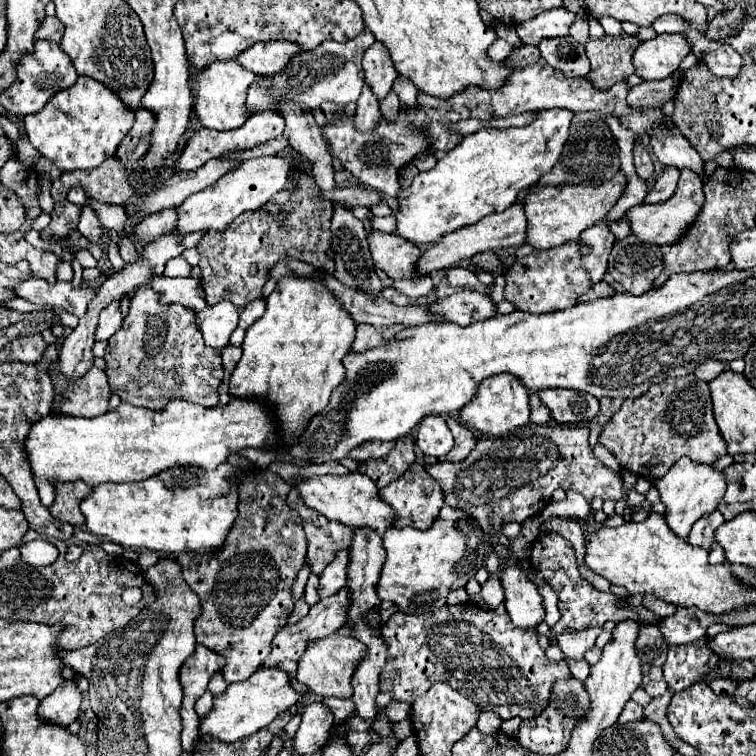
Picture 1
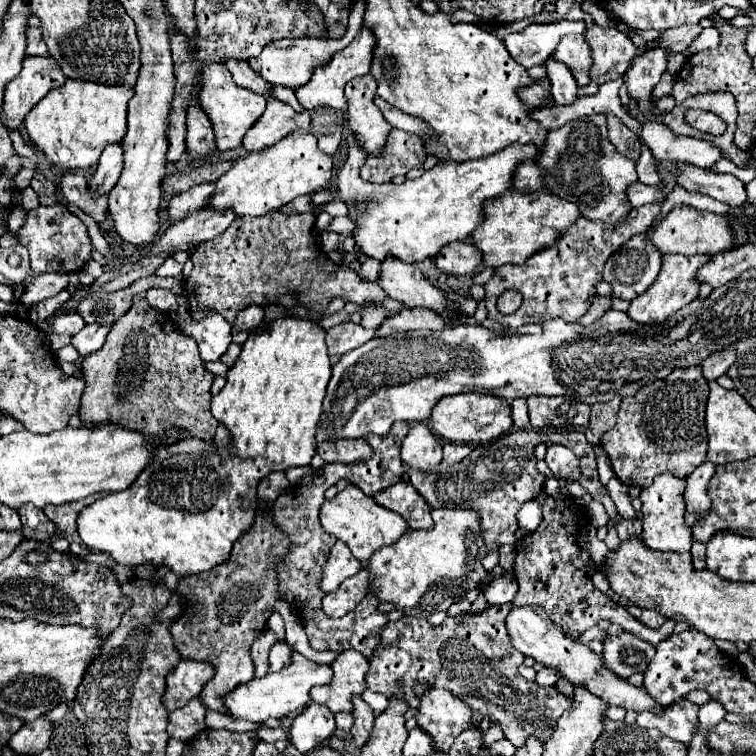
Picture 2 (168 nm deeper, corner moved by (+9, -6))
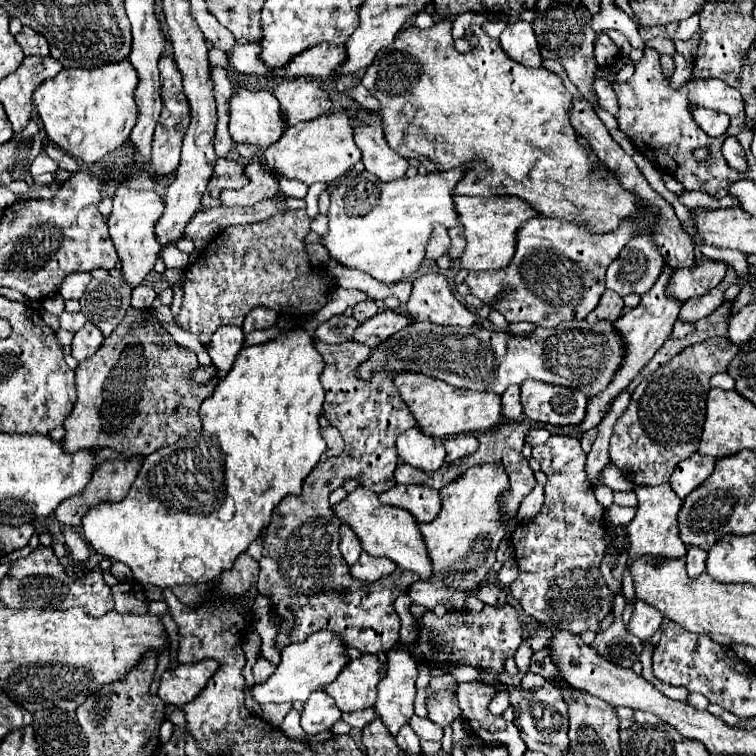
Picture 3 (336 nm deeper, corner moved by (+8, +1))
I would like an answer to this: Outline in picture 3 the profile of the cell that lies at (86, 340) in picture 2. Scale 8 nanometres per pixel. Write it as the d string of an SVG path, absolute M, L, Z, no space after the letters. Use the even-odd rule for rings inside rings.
M87 322L87 324L85 324L79 332L75 332L75 336L73 336L73 342L71 342L73 352L71 352L71 356L73 356L75 360L83 362L87 356L93 356L93 354L99 350L101 342L103 342L103 334L99 332L99 328L97 328L95 324Z

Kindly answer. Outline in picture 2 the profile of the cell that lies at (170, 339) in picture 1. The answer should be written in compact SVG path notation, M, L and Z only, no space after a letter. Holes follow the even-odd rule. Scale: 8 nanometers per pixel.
M138 299L132 309L122 315L110 329L104 347L98 353L84 357L82 361L82 377L86 389L80 401L80 423L88 429L104 423L114 423L130 431L138 431L146 435L146 441L160 443L160 437L150 435L164 435L170 427L178 427L184 431L184 439L196 437L204 443L212 443L216 435L216 419L210 415L210 401L212 401L212 381L214 375L204 369L202 359L198 355L198 345L192 337L180 333L172 321L164 327L164 313L152 309L144 299Z

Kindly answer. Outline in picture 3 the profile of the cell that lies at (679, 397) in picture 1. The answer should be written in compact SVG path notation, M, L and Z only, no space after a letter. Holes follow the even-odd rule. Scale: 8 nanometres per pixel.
M717 336L691 344L635 388L627 410L615 422L609 444L611 464L615 464L629 482L639 486L669 482L675 464L697 452L705 422L709 378L727 370L727 364L737 352L737 346Z

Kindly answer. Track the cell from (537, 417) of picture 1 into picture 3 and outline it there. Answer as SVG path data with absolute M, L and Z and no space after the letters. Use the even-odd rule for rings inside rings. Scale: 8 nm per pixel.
M519 386L507 388L507 392L503 394L503 410L505 410L507 420L521 420L523 418L523 408L521 408L521 400L519 400Z

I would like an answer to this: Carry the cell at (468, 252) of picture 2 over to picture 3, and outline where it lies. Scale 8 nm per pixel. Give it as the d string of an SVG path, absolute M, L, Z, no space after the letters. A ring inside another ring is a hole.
M437 228L435 236L431 236L431 244L427 246L427 258L429 260L437 260L439 256L445 256L451 248L451 238L447 234L447 230Z

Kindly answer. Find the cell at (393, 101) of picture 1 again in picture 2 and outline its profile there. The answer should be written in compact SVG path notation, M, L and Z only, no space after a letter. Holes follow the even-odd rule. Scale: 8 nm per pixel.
M392 129L384 147L384 155L370 155L360 169L360 177L370 183L388 183L410 169L422 167L426 151L418 135Z

